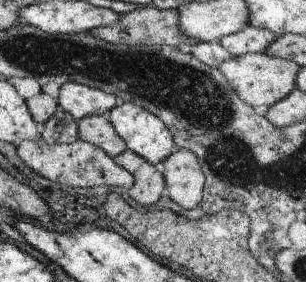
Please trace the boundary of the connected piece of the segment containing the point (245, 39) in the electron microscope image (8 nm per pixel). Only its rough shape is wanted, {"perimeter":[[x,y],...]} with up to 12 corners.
{"perimeter":[[248,25],[221,38],[233,57],[265,53],[275,34]]}

